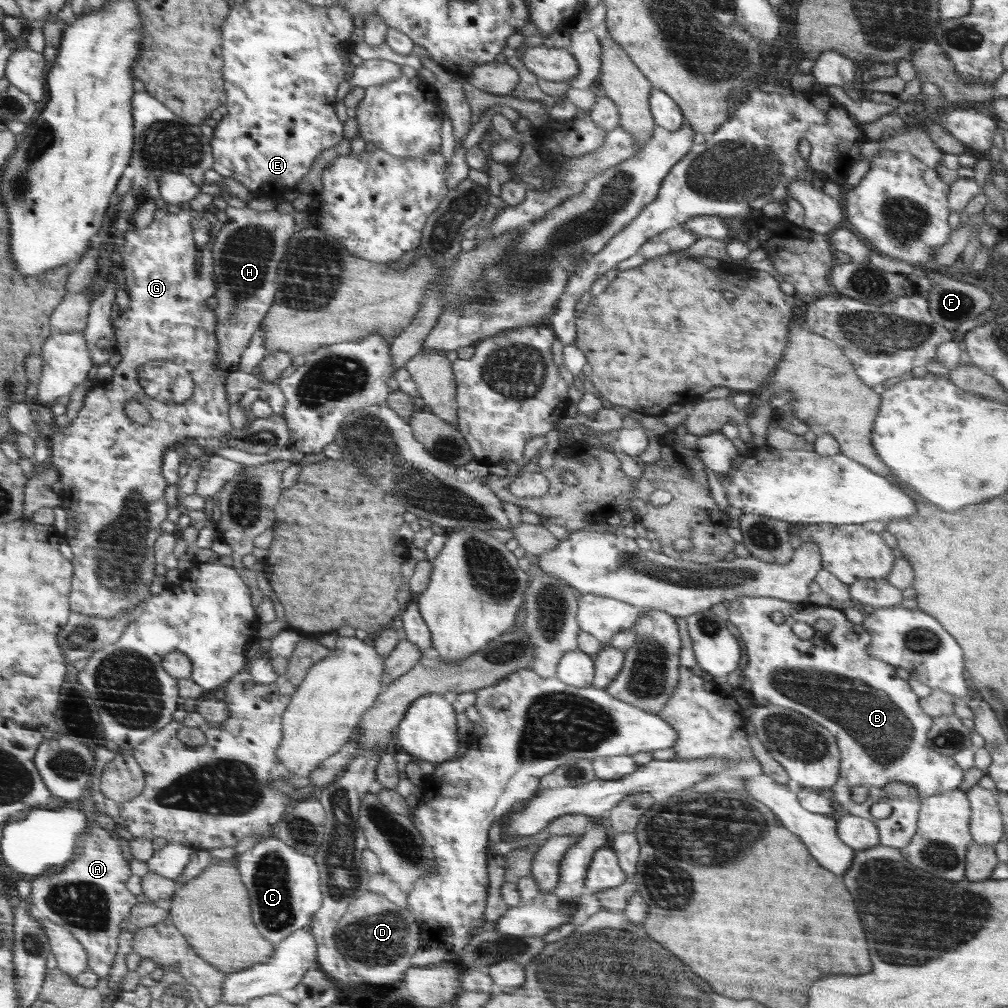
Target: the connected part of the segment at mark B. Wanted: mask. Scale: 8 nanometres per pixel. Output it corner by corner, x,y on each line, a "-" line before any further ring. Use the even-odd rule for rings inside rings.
741,596
727,603
730,622
740,631
742,640
746,642
746,652
748,652
748,664
742,672
744,680
742,680
740,688
746,692
746,696
752,700
753,704
791,708
828,729
837,738
841,754
839,777
834,786
831,786
831,790
834,792
832,800
835,805
846,810
848,814
866,818
874,823
879,832
879,844
897,849
904,848
917,831
921,800
924,797
958,789
965,772
952,757
942,756
928,745
927,732
932,726
933,718
921,709
919,698
908,685
909,682
898,678
895,666
867,653
866,647
871,641
867,630
863,628
862,623
856,624
855,634
855,624
846,620
843,612
836,607
747,596
-
774,612
781,612
784,615
784,623
778,625
770,619
770,614
-
796,622
806,622
816,628
816,636
808,640
799,638
792,631
792,626
-
896,781
914,786
920,797
900,797
886,793
884,786
-
854,786
868,788
868,797
864,802
852,801
850,790
-
876,802
887,802
892,806
889,818
878,820
872,816
870,806

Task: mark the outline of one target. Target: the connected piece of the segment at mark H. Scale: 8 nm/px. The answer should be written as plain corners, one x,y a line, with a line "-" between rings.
234,201
221,213
225,218
222,228
217,231
213,246
214,275
218,283
214,308
218,325
221,372
239,370
240,356
249,346
250,338
259,328
259,322
266,316
274,302
277,291
277,268
287,249
291,236
296,232
297,216
275,210
256,211

